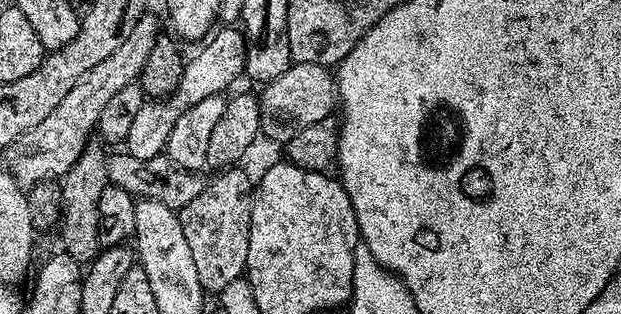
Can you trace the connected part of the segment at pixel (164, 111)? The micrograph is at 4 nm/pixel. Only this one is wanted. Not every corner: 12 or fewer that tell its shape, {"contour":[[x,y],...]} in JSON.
{"contour":[[219,29],[165,100],[147,100],[125,153],[152,160],[172,124],[246,68],[247,37]]}

